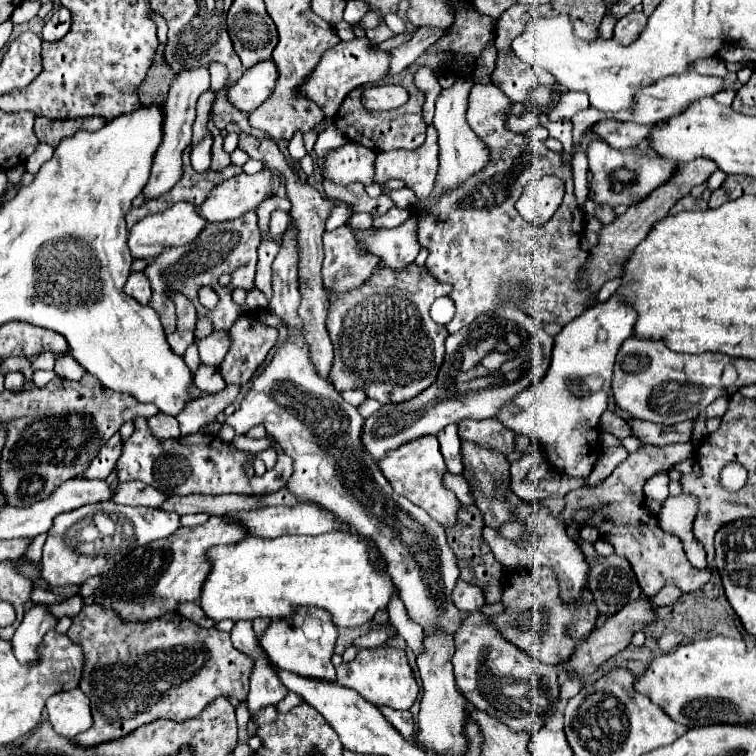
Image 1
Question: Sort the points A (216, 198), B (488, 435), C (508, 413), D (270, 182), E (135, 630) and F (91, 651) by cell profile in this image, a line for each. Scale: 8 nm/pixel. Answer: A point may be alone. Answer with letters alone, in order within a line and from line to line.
A D
B
C
E F

